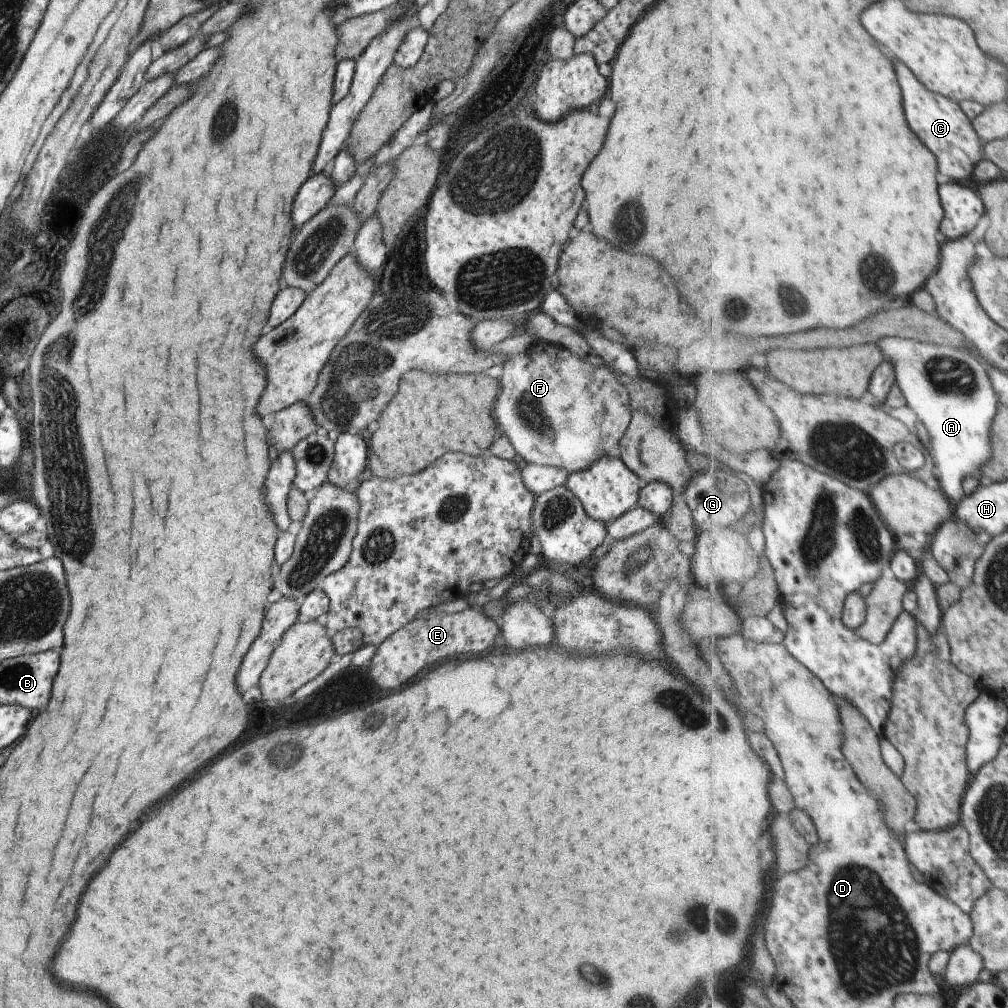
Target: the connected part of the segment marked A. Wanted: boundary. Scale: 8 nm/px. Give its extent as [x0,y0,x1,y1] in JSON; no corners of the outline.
[874,336,999,505]

